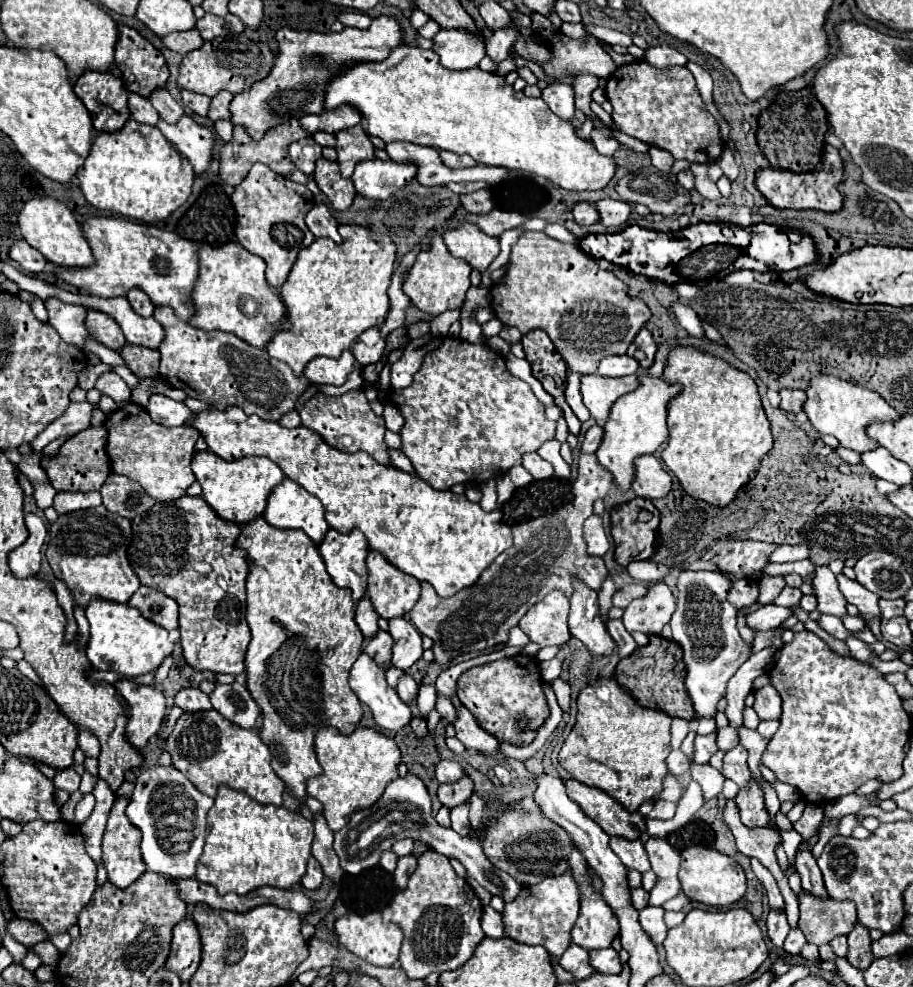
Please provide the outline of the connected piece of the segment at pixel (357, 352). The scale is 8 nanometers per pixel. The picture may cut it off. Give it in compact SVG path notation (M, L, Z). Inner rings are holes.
M381 339L379 343L375 343L373 347L367 347L365 343L361 343L361 341L357 341L355 345L353 345L353 355L355 355L355 359L357 359L357 363L361 363L361 365L371 365L371 363L377 363L377 361L381 361L381 357L383 357L383 351L385 351L385 341Z

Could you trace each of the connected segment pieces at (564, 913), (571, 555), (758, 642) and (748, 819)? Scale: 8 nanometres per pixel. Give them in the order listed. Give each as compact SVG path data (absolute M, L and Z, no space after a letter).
M565 871L563 875L543 879L541 883L533 887L523 887L521 895L505 905L503 923L505 933L519 943L525 945L541 945L549 951L549 955L561 957L567 947L571 945L571 929L579 917L581 909L581 891L571 871Z
M595 453L579 455L579 473L573 483L573 499L551 515L515 525L513 547L503 551L473 587L443 599L433 591L433 587L421 583L421 599L411 611L411 621L421 635L433 639L437 663L445 665L461 653L481 653L499 643L507 643L511 627L515 627L521 617L549 591L559 589L569 597L573 577L583 579L595 591L601 589L607 569L601 557L587 555L583 523L593 515L595 499L603 499L611 485L613 475L597 461Z
M787 628L778 629L776 632L772 630L766 632L758 632L754 634L752 654L769 647L771 645L772 638L775 635L782 634Z
M751 777L749 781L751 789L739 791L739 817L741 823L747 827L769 827L775 825L775 819L767 813L767 807L763 803L763 787L761 783Z

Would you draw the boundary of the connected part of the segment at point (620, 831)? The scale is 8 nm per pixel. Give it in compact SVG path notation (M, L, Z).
M575 779L565 781L567 795L611 837L639 839L645 831L645 817L639 811L627 811L601 789L587 787Z

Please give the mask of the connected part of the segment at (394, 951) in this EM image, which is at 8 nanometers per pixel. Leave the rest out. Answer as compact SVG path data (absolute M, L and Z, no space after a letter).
M349 912L335 919L333 929L335 929L339 945L349 949L353 955L365 959L367 963L373 963L379 967L389 967L399 957L399 949L401 949L401 941L403 941L401 929L393 921L385 921L385 917L381 913L358 914Z

